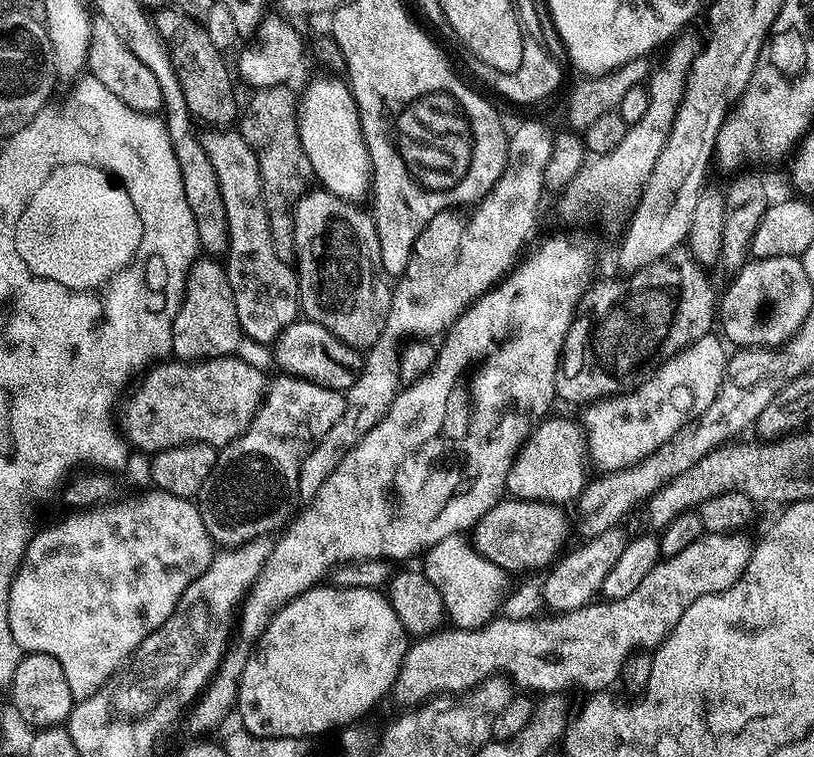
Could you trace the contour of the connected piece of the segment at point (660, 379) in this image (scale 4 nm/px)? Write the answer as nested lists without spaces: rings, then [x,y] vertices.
[[[709,334],[698,338],[694,343],[664,361],[647,378],[640,381],[630,392],[622,392],[618,396],[605,396],[602,400],[593,400],[583,409],[582,433],[586,441],[586,456],[601,473],[618,472],[623,468],[633,468],[640,460],[644,460],[654,450],[665,444],[670,438],[687,428],[690,422],[700,419],[700,415],[708,409],[710,402],[718,394],[724,381],[724,372],[728,369],[729,353],[724,352],[725,345],[721,337]]]

